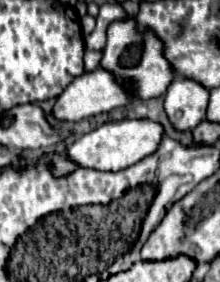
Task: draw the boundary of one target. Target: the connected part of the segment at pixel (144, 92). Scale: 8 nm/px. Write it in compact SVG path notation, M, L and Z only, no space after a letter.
M126 16L108 26L108 44L100 66L116 74L120 82L130 80L132 92L138 98L156 98L166 94L168 84L174 80L174 66L170 66L164 50L166 46L162 46L162 40L154 34L154 30L138 30L134 16Z

